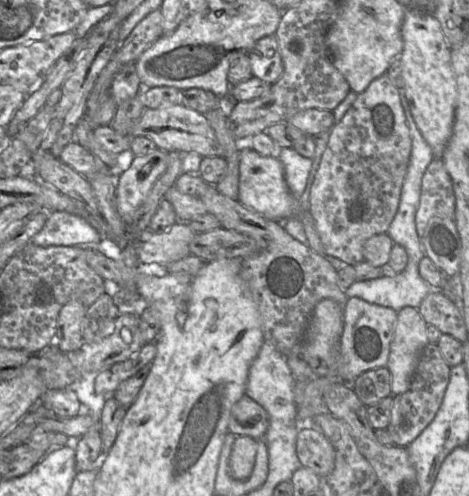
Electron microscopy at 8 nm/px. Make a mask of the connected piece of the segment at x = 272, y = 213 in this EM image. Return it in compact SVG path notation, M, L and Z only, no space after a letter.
M251 148L241 149L239 152L239 194L237 200L245 207L270 220L285 221L299 216L303 223L308 246L317 254L325 255L324 246L316 231L311 214L309 211L301 211L300 200L296 199L287 187L279 158L262 156Z

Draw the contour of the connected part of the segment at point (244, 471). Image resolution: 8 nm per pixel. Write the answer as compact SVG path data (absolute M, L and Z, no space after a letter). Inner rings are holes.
M238 436L232 446L229 458L229 474L235 480L245 480L253 472L256 463L258 439Z

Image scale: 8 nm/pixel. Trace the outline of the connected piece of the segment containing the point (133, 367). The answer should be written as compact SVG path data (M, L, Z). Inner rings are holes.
M156 342L147 343L127 360L115 363L96 374L95 392L106 399L112 397L121 382L135 375L146 365L151 365L157 353Z

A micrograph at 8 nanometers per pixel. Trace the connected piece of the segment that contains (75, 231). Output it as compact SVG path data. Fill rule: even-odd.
M47 211L44 227L31 239L38 246L75 246L97 243L100 233L84 218L65 212Z

